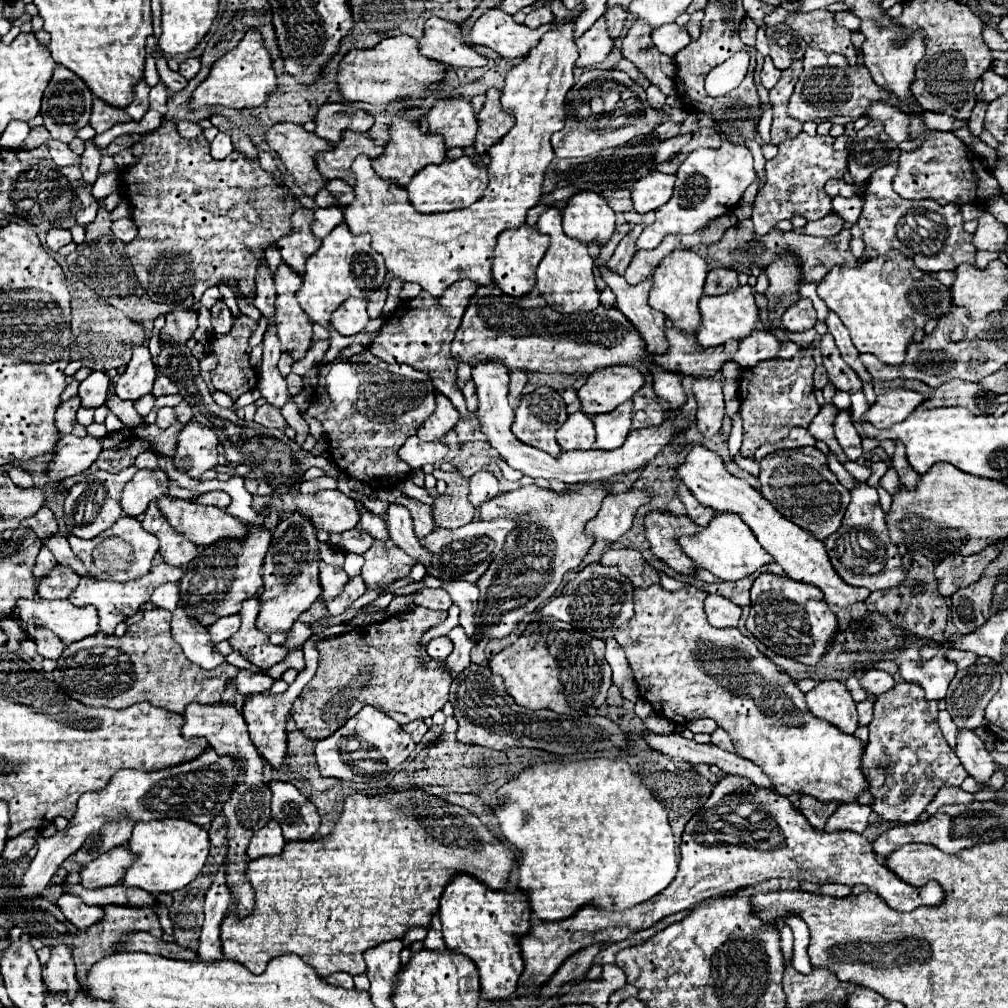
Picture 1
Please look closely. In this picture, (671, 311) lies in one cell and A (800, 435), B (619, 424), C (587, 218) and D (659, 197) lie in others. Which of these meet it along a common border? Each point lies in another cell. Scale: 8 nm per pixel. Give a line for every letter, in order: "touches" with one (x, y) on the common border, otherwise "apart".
A: apart
B: apart
C: apart
D: apart

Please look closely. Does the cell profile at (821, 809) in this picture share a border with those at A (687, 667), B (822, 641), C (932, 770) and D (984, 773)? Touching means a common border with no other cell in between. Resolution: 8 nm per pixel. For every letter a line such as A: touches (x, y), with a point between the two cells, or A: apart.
A: touches (819, 799)
B: apart
C: apart
D: apart

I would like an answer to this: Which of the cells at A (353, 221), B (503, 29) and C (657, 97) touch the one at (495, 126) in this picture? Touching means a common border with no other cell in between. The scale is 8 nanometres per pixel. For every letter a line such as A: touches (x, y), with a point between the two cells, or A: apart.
A: touches (509, 128)
B: apart
C: apart

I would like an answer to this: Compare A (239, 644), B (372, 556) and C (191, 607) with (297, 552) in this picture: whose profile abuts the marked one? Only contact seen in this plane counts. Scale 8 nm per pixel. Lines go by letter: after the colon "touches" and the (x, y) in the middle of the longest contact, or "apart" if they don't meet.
A: touches (257, 616)
B: apart
C: touches (262, 565)

